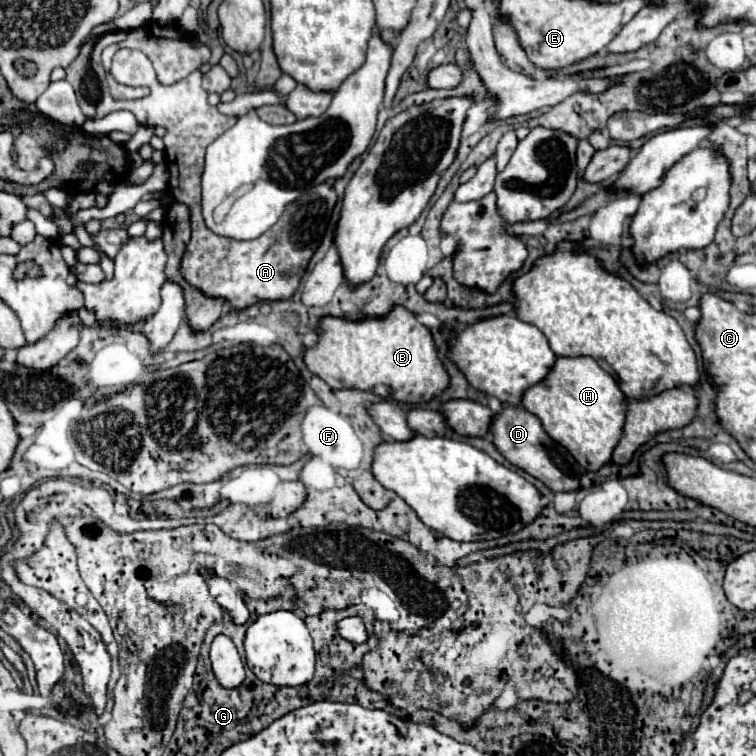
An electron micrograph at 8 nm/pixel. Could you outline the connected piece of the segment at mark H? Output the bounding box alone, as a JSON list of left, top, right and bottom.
[522,356,628,472]

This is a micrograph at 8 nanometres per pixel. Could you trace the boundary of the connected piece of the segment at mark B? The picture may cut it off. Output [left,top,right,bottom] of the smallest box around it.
[304,310,450,404]

